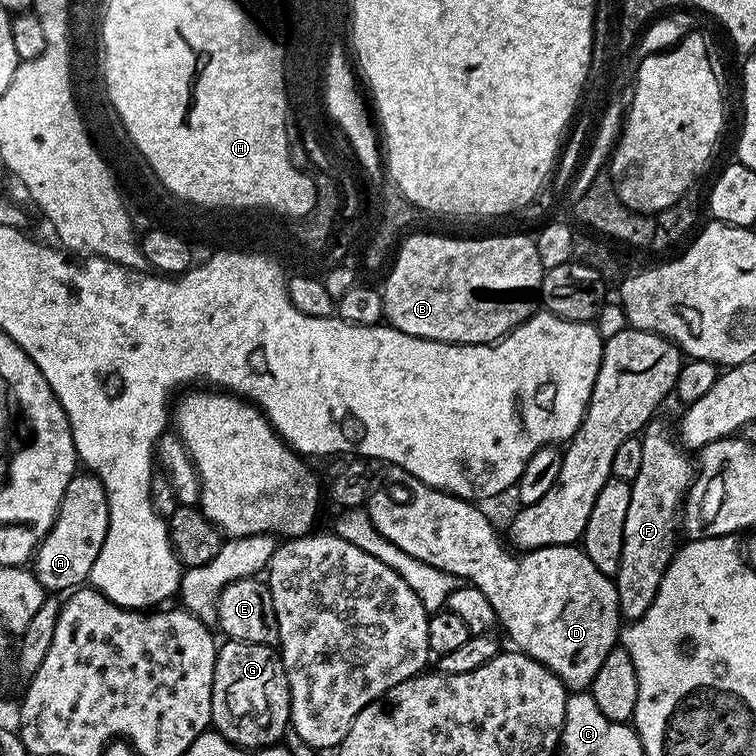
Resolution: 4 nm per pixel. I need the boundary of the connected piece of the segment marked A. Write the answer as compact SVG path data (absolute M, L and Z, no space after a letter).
M91 474L73 476L72 481L68 483L62 494L62 502L58 506L58 514L54 518L50 530L42 538L39 546L36 547L34 571L42 587L52 594L64 594L69 590L81 587L87 581L90 570L94 566L94 558L98 558L98 550L102 550L102 542L106 542L107 529L108 503L102 482L97 476Z

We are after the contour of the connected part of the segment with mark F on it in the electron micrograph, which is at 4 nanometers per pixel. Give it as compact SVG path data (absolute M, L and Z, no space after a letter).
M649 423L642 433L642 467L638 469L638 478L630 481L630 507L626 526L622 526L622 558L614 577L620 614L628 622L640 620L658 594L658 586L678 547L678 517L684 493L694 475L693 461L692 464L688 461L689 453L677 443L673 433L671 436L656 423Z

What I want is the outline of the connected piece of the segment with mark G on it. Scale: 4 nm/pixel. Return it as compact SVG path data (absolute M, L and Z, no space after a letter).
M228 640L219 645L214 666L212 683L212 723L211 727L226 737L237 748L270 748L281 743L280 740L290 728L290 686L284 673L277 649L266 644L247 644Z

